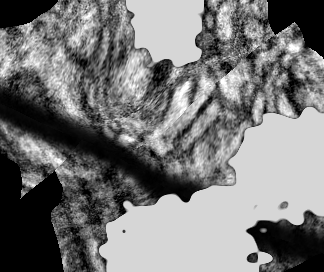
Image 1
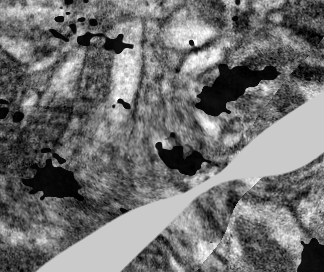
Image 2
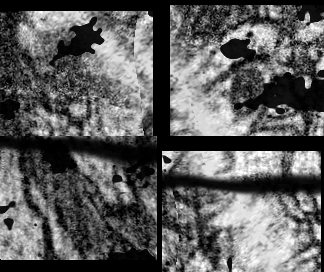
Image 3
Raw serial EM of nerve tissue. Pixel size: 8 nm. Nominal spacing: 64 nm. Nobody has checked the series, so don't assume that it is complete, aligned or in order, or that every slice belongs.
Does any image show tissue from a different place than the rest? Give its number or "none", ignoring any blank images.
none

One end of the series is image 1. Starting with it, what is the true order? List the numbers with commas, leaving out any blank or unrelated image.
1, 2, 3

